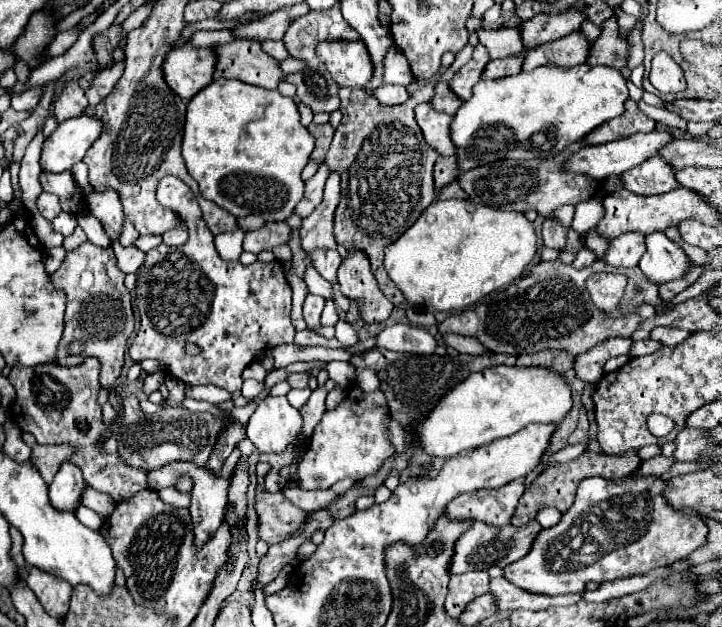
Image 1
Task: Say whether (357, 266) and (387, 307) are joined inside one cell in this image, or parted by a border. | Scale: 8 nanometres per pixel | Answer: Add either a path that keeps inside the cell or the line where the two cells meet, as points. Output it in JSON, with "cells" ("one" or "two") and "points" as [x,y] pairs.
{"cells":"one","points":[[368,283]]}

